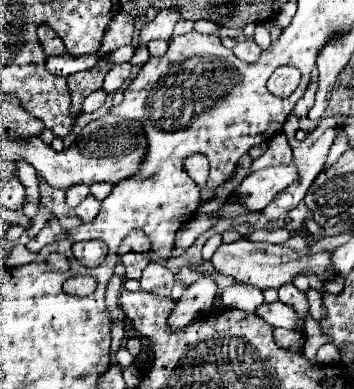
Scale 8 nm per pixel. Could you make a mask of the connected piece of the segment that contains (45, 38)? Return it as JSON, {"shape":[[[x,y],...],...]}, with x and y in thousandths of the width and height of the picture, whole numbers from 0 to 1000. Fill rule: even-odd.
{"shape":[[[110,67],[105,72],[105,87],[110,87],[110,108],[116,108],[116,123],[121,123],[121,134],[133,139],[133,144],[155,144],[155,139],[189,139],[189,129],[184,129],[184,118],[178,118],[178,108],[155,93],[155,82],[138,72],[138,67]]]}

